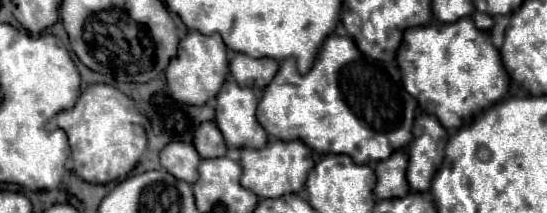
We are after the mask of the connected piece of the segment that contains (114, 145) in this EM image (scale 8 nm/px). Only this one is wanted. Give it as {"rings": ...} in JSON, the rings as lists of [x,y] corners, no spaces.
{"rings":[[[108,84],[88,86],[70,110],[64,110],[54,118],[54,124],[68,134],[74,172],[90,184],[106,184],[124,178],[146,152],[142,114],[124,92]]]}

